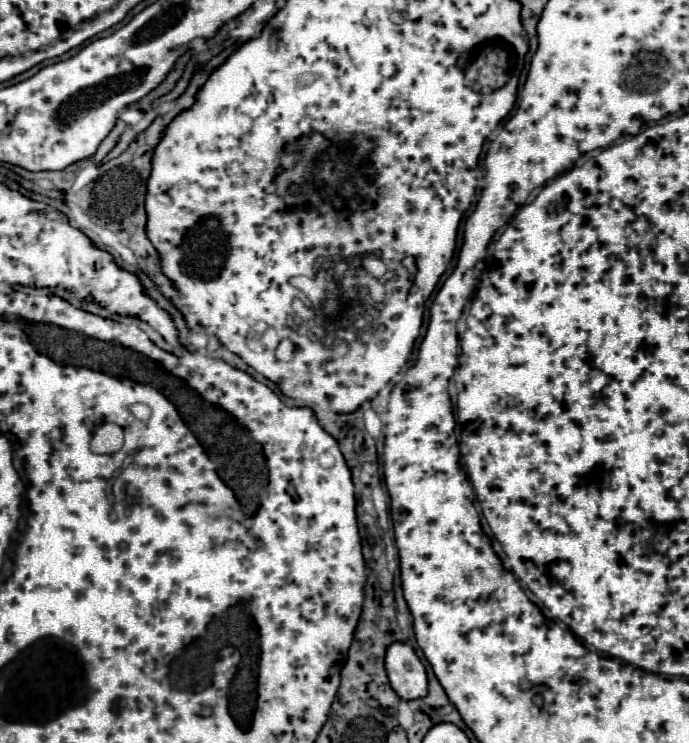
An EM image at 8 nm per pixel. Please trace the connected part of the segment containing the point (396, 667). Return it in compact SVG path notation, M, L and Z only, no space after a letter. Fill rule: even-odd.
M403 642L391 644L387 650L385 668L393 690L403 700L417 700L427 696L429 680L425 674L425 666L421 664L411 646Z

